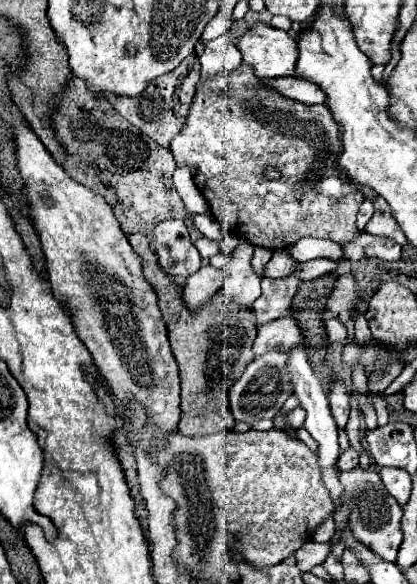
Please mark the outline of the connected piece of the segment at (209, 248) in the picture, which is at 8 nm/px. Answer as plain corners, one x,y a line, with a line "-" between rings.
200,237
194,241
194,247
200,251
202,257
212,257
216,253
220,253
220,243
218,241
212,241
212,239
206,239
206,237

